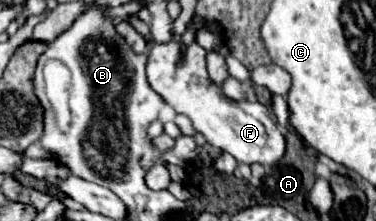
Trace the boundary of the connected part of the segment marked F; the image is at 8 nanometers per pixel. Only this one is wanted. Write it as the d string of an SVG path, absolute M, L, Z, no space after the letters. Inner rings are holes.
M177 40L153 46L147 62L147 80L155 88L155 92L159 92L161 98L175 108L175 112L189 116L195 130L203 134L211 146L229 152L237 162L249 166L257 162L261 166L277 164L285 154L287 140L285 132L279 130L279 126L271 120L269 110L259 102L247 100L237 102L223 96L217 84L207 74L205 68L207 52L201 46L191 44L185 62L179 64L179 48L181 44Z

